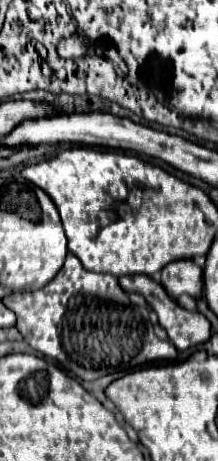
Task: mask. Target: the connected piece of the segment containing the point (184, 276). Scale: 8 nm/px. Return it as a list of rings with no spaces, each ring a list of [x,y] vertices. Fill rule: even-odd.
[[[170,263],[170,267],[164,267],[160,275],[170,297],[176,299],[184,293],[194,299],[202,297],[202,269],[196,263]]]

